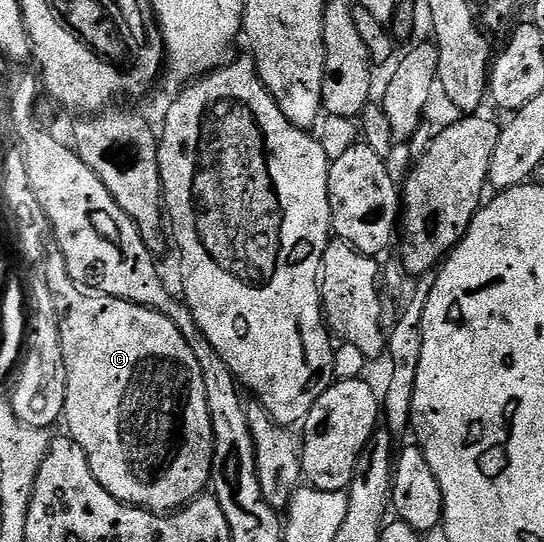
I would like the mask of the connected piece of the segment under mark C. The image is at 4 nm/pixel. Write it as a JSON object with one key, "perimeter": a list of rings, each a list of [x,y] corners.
{"perimeter":[[[85,296],[77,298],[73,306],[65,306],[61,310],[61,318],[56,319],[63,364],[65,365],[65,413],[63,423],[68,437],[85,453],[89,470],[95,481],[118,502],[126,503],[139,510],[147,510],[158,516],[176,512],[206,493],[213,473],[213,429],[211,416],[207,408],[207,388],[203,384],[203,372],[199,368],[199,360],[193,349],[183,340],[181,330],[173,323],[172,317],[147,306],[137,306],[134,302],[124,302],[118,298],[104,296]]]}

